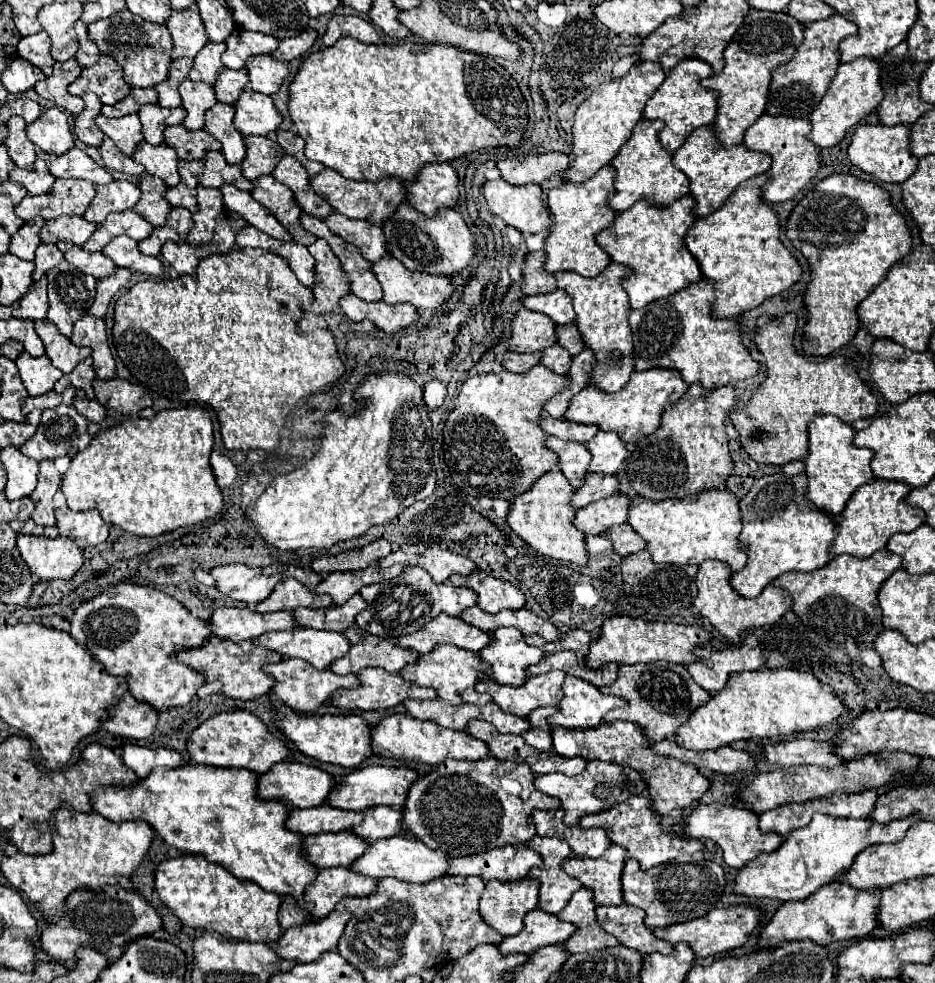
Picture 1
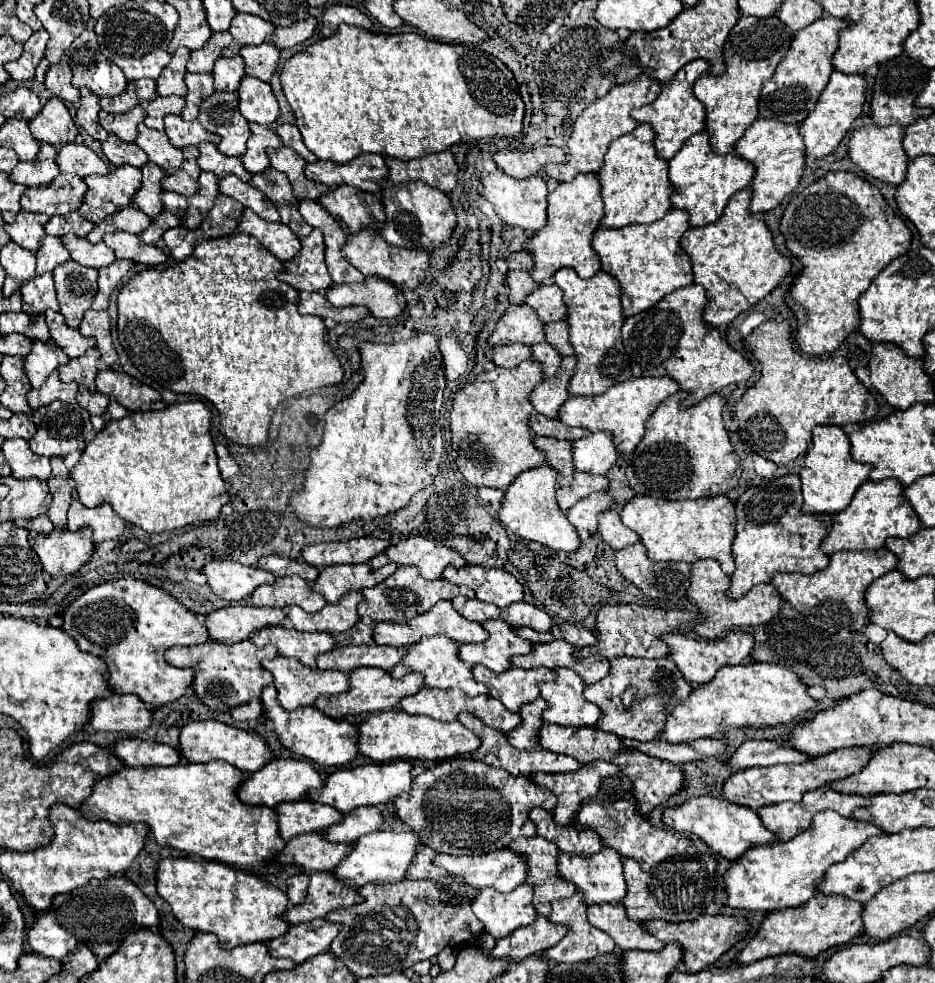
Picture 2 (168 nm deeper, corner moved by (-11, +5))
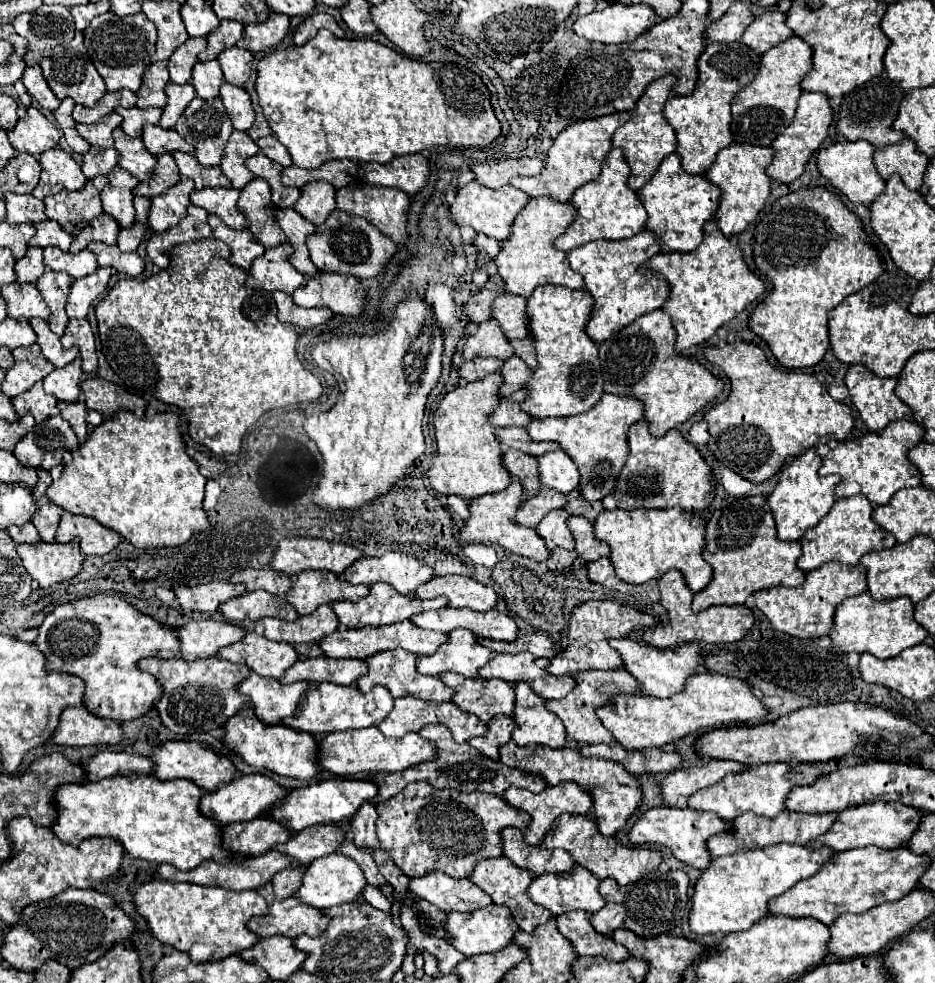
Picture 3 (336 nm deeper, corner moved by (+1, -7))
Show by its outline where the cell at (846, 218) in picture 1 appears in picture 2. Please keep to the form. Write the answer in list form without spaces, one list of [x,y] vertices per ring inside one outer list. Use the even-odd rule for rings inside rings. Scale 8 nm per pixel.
[[[830,172],[816,180],[812,186],[796,194],[784,210],[780,230],[786,238],[788,250],[800,258],[804,270],[792,286],[788,298],[806,308],[806,318],[798,318],[798,344],[802,352],[820,356],[834,352],[852,332],[860,326],[858,298],[866,292],[870,282],[880,274],[894,258],[902,256],[912,242],[912,232],[900,216],[888,206],[878,186],[864,180],[854,172]]]

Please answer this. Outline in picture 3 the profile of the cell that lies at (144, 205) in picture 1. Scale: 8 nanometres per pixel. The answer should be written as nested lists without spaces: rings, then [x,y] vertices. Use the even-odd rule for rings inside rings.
[[[122,168],[110,170],[108,184],[102,188],[102,208],[106,214],[110,214],[122,228],[132,226],[134,222],[134,206],[132,206],[132,188],[138,184],[138,180],[124,172]]]

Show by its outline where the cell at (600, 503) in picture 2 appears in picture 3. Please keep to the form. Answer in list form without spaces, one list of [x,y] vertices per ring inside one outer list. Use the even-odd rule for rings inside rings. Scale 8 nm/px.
[[[552,510],[536,526],[536,532],[544,540],[550,540],[546,541],[546,546],[549,550],[552,551],[556,546],[558,548],[566,548],[566,550],[574,550],[574,538],[572,538],[572,534],[570,534],[570,530],[566,526],[568,516],[570,514],[566,510]]]

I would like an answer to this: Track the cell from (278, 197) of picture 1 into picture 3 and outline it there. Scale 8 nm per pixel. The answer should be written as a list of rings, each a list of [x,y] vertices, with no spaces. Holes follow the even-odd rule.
[[[254,178],[250,184],[246,184],[238,198],[238,210],[244,214],[250,222],[246,230],[266,248],[278,246],[286,242],[286,236],[280,232],[278,224],[272,216],[272,200],[270,200],[270,186],[264,182],[264,178]],[[264,226],[268,226],[272,232],[264,232]]]

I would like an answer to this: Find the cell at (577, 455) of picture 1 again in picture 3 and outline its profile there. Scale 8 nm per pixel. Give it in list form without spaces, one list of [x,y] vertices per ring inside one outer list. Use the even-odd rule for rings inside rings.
[[[510,448],[502,454],[502,464],[510,472],[510,476],[520,478],[520,482],[524,486],[524,492],[526,492],[526,498],[536,496],[536,492],[540,488],[540,480],[538,480],[538,470],[536,470],[536,458],[534,456]]]

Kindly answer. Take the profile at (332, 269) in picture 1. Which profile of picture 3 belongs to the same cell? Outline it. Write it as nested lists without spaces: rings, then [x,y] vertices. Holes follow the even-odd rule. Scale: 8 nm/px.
[[[288,242],[268,248],[256,262],[252,262],[248,270],[248,284],[250,278],[256,288],[264,288],[268,292],[282,290],[286,294],[292,294],[298,286],[304,286],[304,276],[288,262],[288,256],[292,254],[292,246]]]

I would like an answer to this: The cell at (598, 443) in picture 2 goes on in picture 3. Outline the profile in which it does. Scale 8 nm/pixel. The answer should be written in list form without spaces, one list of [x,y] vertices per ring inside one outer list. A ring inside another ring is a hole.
[[[556,450],[556,452],[542,454],[536,460],[538,460],[538,474],[540,474],[542,486],[554,488],[562,494],[568,494],[574,488],[578,488],[580,474],[572,458],[568,458],[568,454],[564,454],[562,450]]]

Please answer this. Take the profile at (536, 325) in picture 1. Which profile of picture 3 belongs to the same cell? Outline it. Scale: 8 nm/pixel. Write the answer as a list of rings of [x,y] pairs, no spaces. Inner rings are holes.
[[[488,320],[478,324],[478,330],[466,338],[462,356],[464,360],[472,360],[478,356],[508,360],[510,356],[514,356],[514,350],[510,346],[510,340],[502,334],[500,326],[494,320]]]

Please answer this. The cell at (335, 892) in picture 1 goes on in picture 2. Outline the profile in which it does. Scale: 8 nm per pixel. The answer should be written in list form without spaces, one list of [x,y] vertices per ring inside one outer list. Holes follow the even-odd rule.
[[[332,872],[328,874],[310,874],[308,894],[304,904],[290,906],[284,914],[284,920],[290,924],[310,922],[314,918],[324,918],[328,912],[336,908],[346,908],[356,902],[362,902],[362,894],[352,888],[344,886]]]

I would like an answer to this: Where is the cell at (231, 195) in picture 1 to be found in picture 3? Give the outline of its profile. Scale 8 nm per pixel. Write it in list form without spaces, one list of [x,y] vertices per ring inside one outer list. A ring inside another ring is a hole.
[[[202,188],[190,194],[190,202],[194,206],[208,210],[210,214],[216,214],[226,226],[234,230],[244,230],[246,220],[236,208],[238,196],[240,190],[236,188]]]

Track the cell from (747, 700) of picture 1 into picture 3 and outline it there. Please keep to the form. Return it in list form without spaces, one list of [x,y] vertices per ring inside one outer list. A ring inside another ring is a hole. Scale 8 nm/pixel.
[[[702,672],[702,674],[694,674],[692,678],[688,678],[688,682],[684,684],[682,692],[672,694],[670,698],[652,698],[652,696],[614,696],[610,698],[608,704],[598,706],[596,708],[596,716],[602,722],[602,726],[606,730],[612,732],[614,740],[620,742],[624,748],[628,750],[642,750],[642,748],[660,748],[664,744],[670,742],[678,742],[680,738],[684,738],[686,734],[700,734],[700,730],[714,730],[714,728],[724,728],[730,724],[746,724],[746,722],[758,722],[762,720],[762,716],[766,716],[768,710],[762,706],[760,698],[756,698],[752,694],[752,688],[740,680],[740,678],[728,678],[722,676],[718,672]]]

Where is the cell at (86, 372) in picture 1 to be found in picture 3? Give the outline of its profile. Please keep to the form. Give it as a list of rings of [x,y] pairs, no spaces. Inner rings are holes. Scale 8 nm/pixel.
[[[76,358],[68,366],[56,368],[54,372],[50,372],[42,380],[46,394],[52,394],[56,400],[76,402],[78,394],[80,394],[80,376],[82,376],[80,364],[82,364],[82,360]]]

